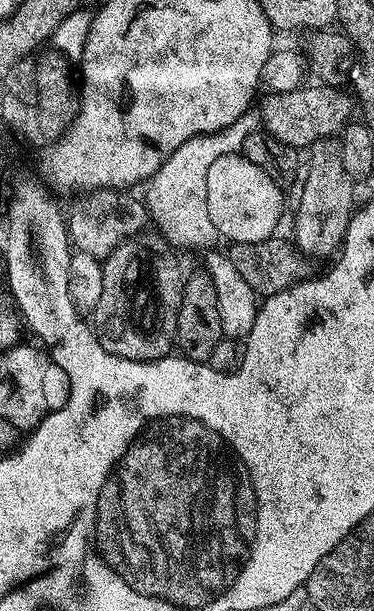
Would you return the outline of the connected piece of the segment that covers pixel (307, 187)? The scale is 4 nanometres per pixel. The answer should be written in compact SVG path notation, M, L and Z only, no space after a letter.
M318 143L312 146L309 157L309 174L300 182L301 202L297 205L297 214L293 217L292 244L302 258L329 257L341 248L342 241L347 235L349 221L353 218L355 204L353 205L353 178L343 171L343 159L339 155L333 157L325 153L326 146Z

